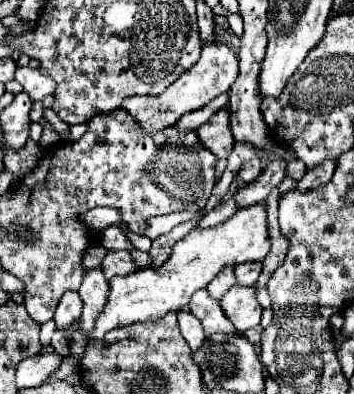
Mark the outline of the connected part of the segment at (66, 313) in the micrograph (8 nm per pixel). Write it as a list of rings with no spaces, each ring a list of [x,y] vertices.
[[[66,291],[62,295],[62,301],[58,303],[54,321],[58,325],[58,329],[70,325],[74,319],[78,319],[82,313],[82,297],[78,297],[78,291]]]

